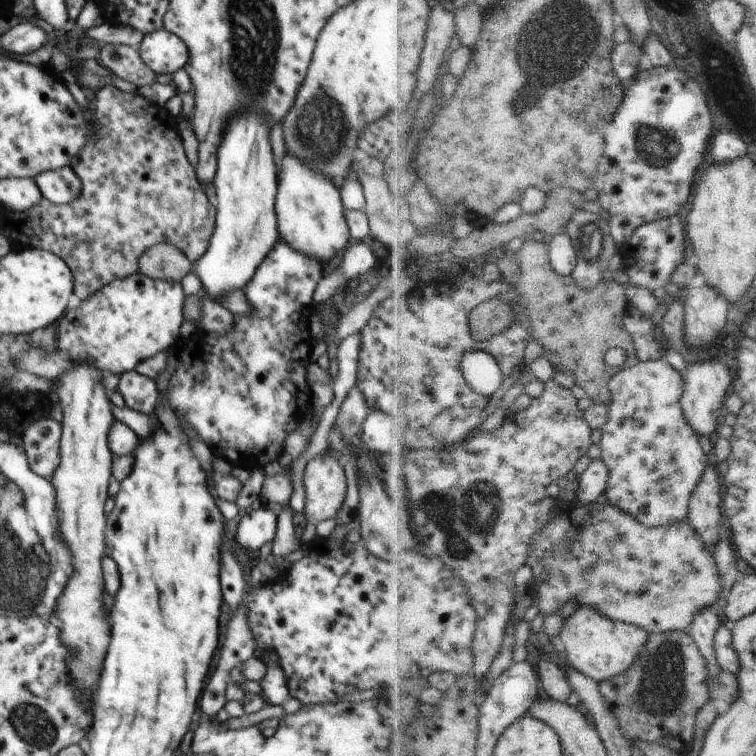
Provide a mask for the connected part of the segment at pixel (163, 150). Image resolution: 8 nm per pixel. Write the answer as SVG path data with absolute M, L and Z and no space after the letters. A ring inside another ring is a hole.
M114 85L104 86L98 90L88 101L87 108L83 109L84 118L88 123L88 138L84 148L80 148L80 152L76 152L76 156L72 157L69 167L78 175L82 188L80 196L74 198L72 202L66 204L58 204L54 206L52 202L48 202L48 208L44 210L46 200L40 200L36 206L32 206L32 234L40 240L40 248L50 250L56 256L59 256L70 268L74 276L74 294L80 300L86 300L91 294L98 292L103 286L114 282L116 279L123 279L132 276L132 273L139 272L139 258L144 254L145 250L152 246L162 243L168 243L179 248L193 263L200 260L210 244L210 239L215 227L216 208L215 205L208 200L206 194L202 190L201 184L196 176L191 161L188 160L187 152L184 148L184 140L180 138L179 124L174 116L167 111L164 106L152 104L147 98L139 95L137 92L127 93L121 91Z

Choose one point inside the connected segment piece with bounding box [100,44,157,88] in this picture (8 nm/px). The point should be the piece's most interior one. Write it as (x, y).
(124, 61)

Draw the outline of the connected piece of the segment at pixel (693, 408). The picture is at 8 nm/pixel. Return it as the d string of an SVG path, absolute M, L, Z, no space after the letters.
M700 362L689 366L686 374L688 386L684 392L683 404L687 412L688 420L698 432L698 436L709 437L714 440L718 436L718 429L723 421L726 406L725 402L731 393L731 388L735 384L736 378L730 374L730 368L720 362Z

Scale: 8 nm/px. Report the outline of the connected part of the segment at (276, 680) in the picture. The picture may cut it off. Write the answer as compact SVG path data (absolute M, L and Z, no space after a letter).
M268 650L261 654L261 661L266 665L267 673L260 680L260 697L264 700L264 704L276 706L282 704L289 697L289 690L286 686L287 680L284 678L284 672L280 668L276 652Z

